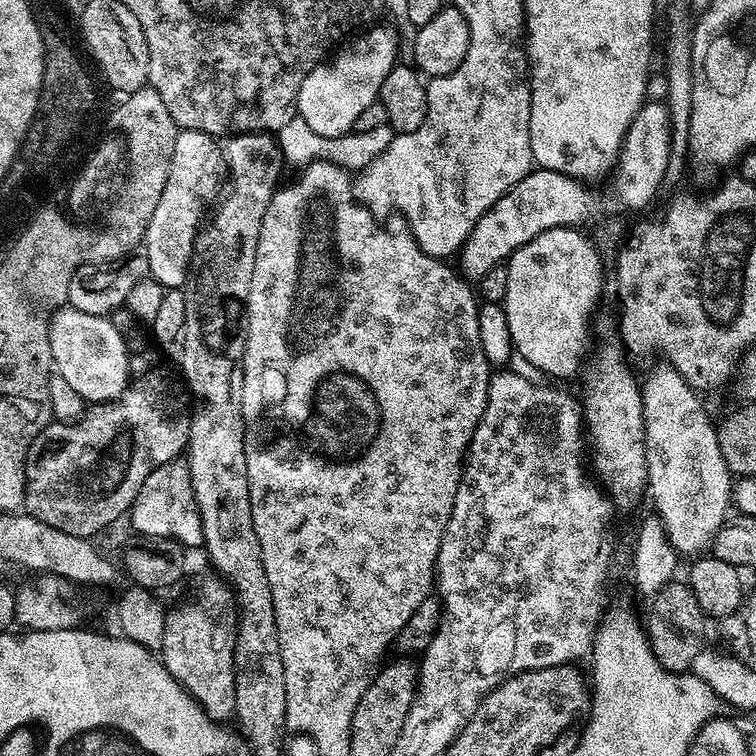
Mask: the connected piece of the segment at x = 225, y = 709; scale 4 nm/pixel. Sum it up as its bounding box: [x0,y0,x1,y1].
[158,574,236,722]

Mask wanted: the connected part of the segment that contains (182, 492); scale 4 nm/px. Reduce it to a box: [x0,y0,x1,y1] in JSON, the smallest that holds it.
[130,458,204,549]

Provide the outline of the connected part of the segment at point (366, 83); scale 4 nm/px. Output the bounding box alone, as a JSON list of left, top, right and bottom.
[296,26,400,134]

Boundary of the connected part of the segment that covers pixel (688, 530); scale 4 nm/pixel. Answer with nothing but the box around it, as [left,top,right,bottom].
[641,364,734,558]

